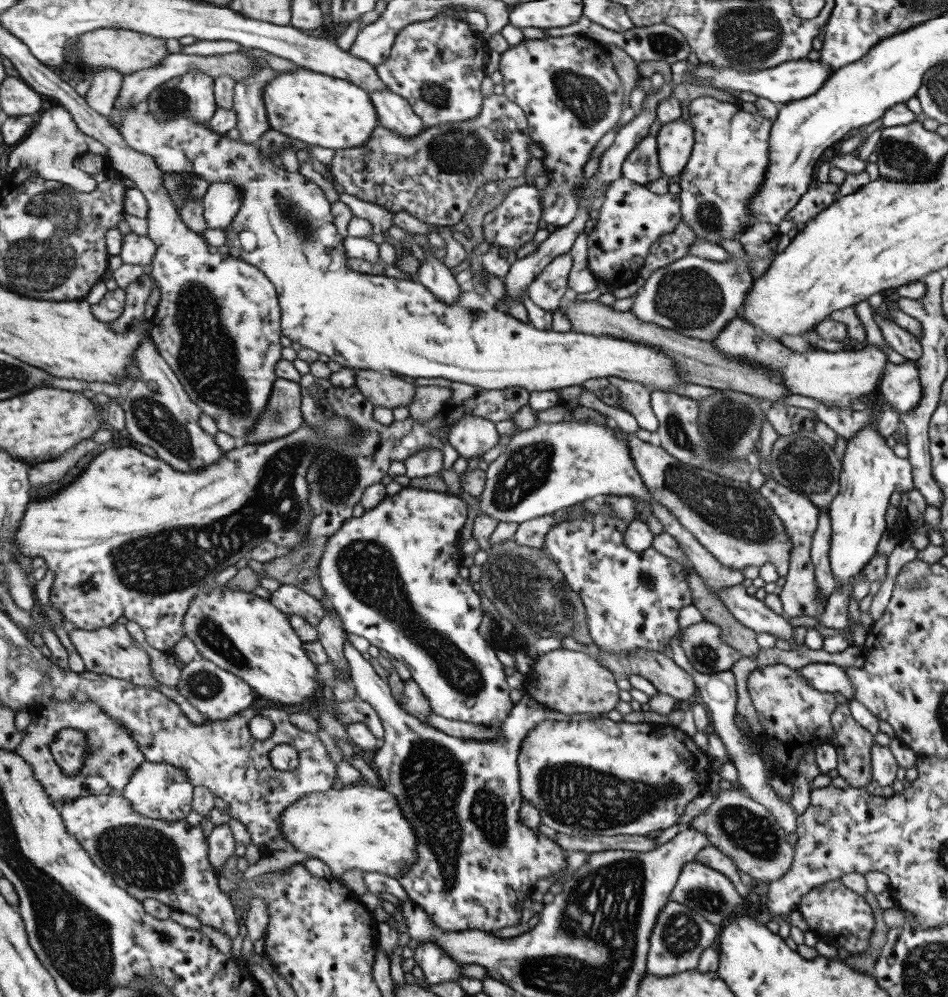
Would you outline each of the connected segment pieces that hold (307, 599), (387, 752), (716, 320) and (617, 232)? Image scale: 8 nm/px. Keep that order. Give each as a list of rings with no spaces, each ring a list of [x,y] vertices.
[[[282,584],[279,590],[271,593],[269,602],[287,615],[305,618],[313,626],[319,626],[326,614],[326,608],[315,596],[293,585]]]
[[[345,641],[344,653],[350,662],[350,670],[352,670],[352,683],[356,689],[356,698],[364,700],[375,707],[375,710],[381,717],[384,724],[385,736],[383,738],[383,745],[371,755],[372,764],[377,768],[380,776],[379,782],[381,782],[382,788],[394,794],[397,800],[400,802],[401,808],[404,811],[405,818],[411,823],[413,830],[416,832],[418,847],[417,862],[412,866],[409,873],[405,873],[402,877],[399,877],[399,882],[406,888],[406,891],[410,894],[410,898],[415,901],[416,904],[422,906],[429,916],[436,922],[436,925],[443,929],[445,932],[462,931],[462,930],[484,930],[494,933],[496,930],[506,928],[510,931],[510,927],[516,927],[519,924],[519,920],[523,918],[523,908],[525,908],[525,900],[530,896],[532,890],[537,887],[537,880],[544,876],[549,876],[553,873],[570,874],[566,872],[565,853],[560,846],[553,840],[549,840],[537,829],[527,826],[521,818],[521,807],[523,805],[522,790],[520,787],[520,765],[519,758],[521,752],[521,746],[523,746],[523,740],[532,732],[537,725],[543,721],[581,721],[592,719],[598,715],[596,714],[561,714],[559,712],[553,712],[545,708],[543,705],[537,702],[528,692],[526,692],[522,699],[513,705],[512,711],[506,721],[502,722],[500,727],[500,735],[498,739],[493,739],[491,742],[477,742],[477,739],[462,739],[457,738],[455,735],[447,734],[445,731],[432,727],[429,723],[425,724],[422,720],[419,720],[416,716],[409,714],[407,710],[399,702],[399,698],[395,697],[392,691],[392,687],[387,680],[383,680],[373,664],[363,658],[363,654],[353,647],[351,642]]]
[[[685,255],[655,270],[633,296],[629,309],[639,320],[650,322],[702,341],[713,340],[736,316],[752,278],[747,261],[730,255],[721,262]]]
[[[625,177],[610,182],[602,194],[603,203],[598,210],[593,230],[586,236],[587,265],[595,279],[610,285],[635,280],[643,266],[649,245],[659,236],[671,232],[680,221],[678,194],[653,194],[644,185]]]

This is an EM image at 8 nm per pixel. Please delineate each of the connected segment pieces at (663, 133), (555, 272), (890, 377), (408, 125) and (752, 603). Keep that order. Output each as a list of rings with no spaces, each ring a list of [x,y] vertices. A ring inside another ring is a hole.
[[[679,116],[679,119],[661,125],[654,138],[657,142],[658,167],[663,176],[671,178],[680,174],[693,145],[691,122],[684,122]]]
[[[568,252],[552,258],[529,286],[529,297],[532,302],[543,310],[550,312],[556,310],[566,290],[571,266],[573,262]]]
[[[905,359],[901,364],[887,361],[878,380],[877,392],[886,407],[895,408],[899,414],[912,411],[922,398],[916,360]]]
[[[390,88],[374,90],[370,97],[376,106],[380,125],[407,139],[417,138],[425,131],[424,120],[413,110],[407,98]]]
[[[743,585],[725,587],[718,595],[719,601],[727,608],[729,614],[745,628],[755,634],[768,632],[776,638],[788,640],[793,649],[799,646],[791,638],[793,627],[787,622],[787,618],[774,614],[763,602],[756,600],[753,595],[748,595]]]

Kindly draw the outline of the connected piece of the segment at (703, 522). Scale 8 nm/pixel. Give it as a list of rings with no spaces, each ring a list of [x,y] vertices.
[[[613,430],[628,444],[629,454],[637,476],[649,492],[649,498],[661,504],[679,524],[695,538],[695,541],[721,566],[731,570],[743,570],[745,566],[761,566],[771,562],[778,576],[785,576],[790,559],[789,538],[783,521],[774,516],[769,502],[753,492],[748,485],[728,481],[699,467],[679,462],[661,447],[622,432]]]

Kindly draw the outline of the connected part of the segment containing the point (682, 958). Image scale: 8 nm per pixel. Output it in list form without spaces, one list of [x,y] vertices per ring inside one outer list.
[[[667,901],[656,916],[649,939],[645,973],[651,976],[671,976],[677,972],[695,969],[703,950],[715,945],[718,937],[716,925],[706,921],[701,914],[675,901]]]

